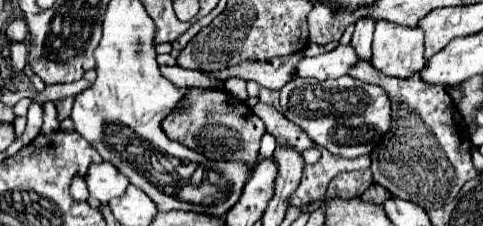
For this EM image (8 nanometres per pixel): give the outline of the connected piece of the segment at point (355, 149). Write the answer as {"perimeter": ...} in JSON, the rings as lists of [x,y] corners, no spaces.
{"perimeter":[[[350,76],[322,82],[316,78],[292,80],[280,90],[280,106],[282,114],[300,126],[312,142],[344,158],[370,154],[390,128],[388,94],[380,86],[370,86]]]}

